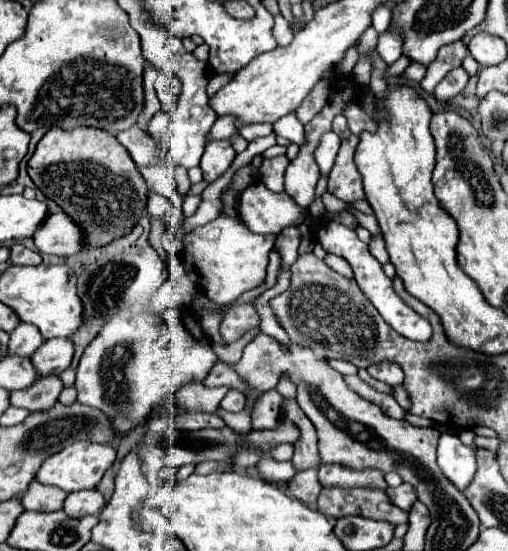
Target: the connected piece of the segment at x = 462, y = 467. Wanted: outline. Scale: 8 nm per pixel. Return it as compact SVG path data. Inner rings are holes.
M444 432L438 442L438 466L442 474L464 492L476 474L476 454L472 448L464 446L458 436Z

